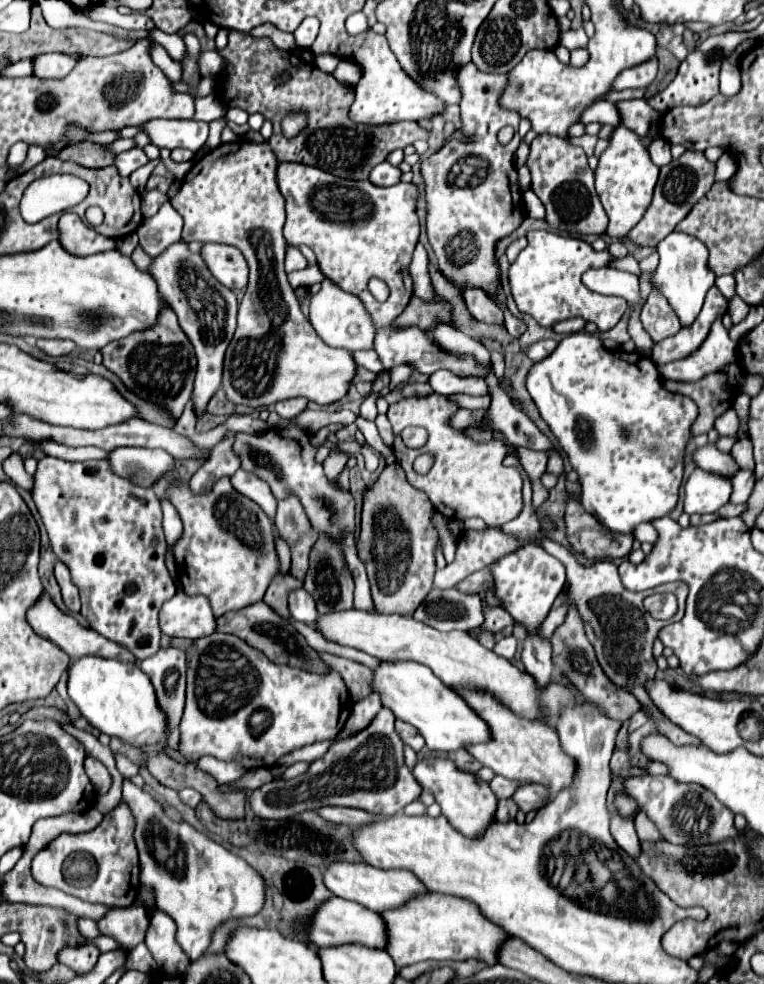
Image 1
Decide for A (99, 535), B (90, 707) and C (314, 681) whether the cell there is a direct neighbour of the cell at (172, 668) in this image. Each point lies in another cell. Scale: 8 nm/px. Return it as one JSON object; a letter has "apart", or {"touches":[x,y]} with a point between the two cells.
{"A":{"touches":[149,656]},"B":{"touches":[156,699]},"C":{"touches":[185,700]}}

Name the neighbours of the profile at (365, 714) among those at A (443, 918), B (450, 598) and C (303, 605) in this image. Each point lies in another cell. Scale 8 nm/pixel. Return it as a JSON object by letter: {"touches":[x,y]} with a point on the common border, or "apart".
{"A":"apart","B":"apart","C":"apart"}

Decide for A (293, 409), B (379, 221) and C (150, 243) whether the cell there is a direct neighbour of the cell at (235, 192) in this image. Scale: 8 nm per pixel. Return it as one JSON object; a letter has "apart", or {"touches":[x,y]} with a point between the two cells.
{"A":{"touches":[293,398]},"B":{"touches":[284,204]},"C":{"touches":[180,216]}}

